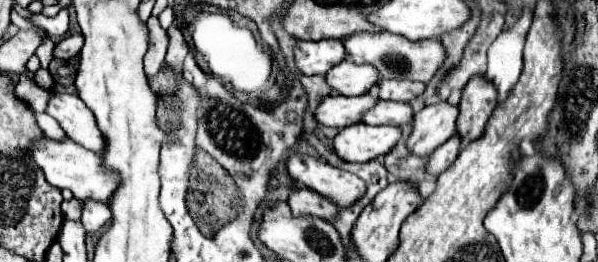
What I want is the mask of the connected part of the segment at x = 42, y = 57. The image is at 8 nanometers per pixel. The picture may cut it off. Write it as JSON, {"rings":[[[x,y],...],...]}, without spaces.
{"rings":[[[47,39],[39,49],[37,49],[37,57],[39,57],[39,61],[41,61],[41,69],[47,69],[49,67],[49,63],[51,63],[51,59],[53,59],[53,47],[55,47],[55,43],[51,41],[51,39]]]}

